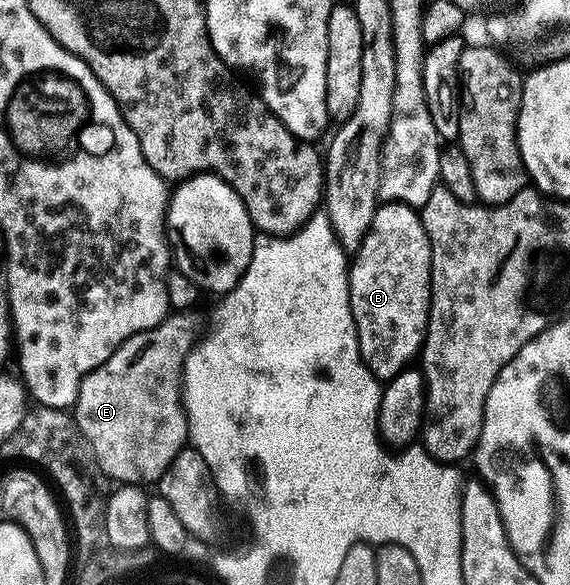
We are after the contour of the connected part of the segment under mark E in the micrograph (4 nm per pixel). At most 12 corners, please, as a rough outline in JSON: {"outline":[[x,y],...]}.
{"outline":[[193,311],[132,334],[72,415],[100,470],[157,485],[188,444]]}

